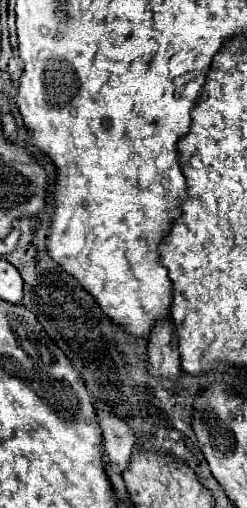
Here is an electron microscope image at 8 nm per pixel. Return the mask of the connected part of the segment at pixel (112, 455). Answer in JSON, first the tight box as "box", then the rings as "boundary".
{"box":[98,403,134,471],"boundary":[[[104,403],[98,405],[98,419],[100,419],[102,445],[104,445],[108,463],[118,465],[120,471],[124,471],[128,467],[128,461],[134,449],[134,433],[126,425],[126,421],[116,419]]]}

